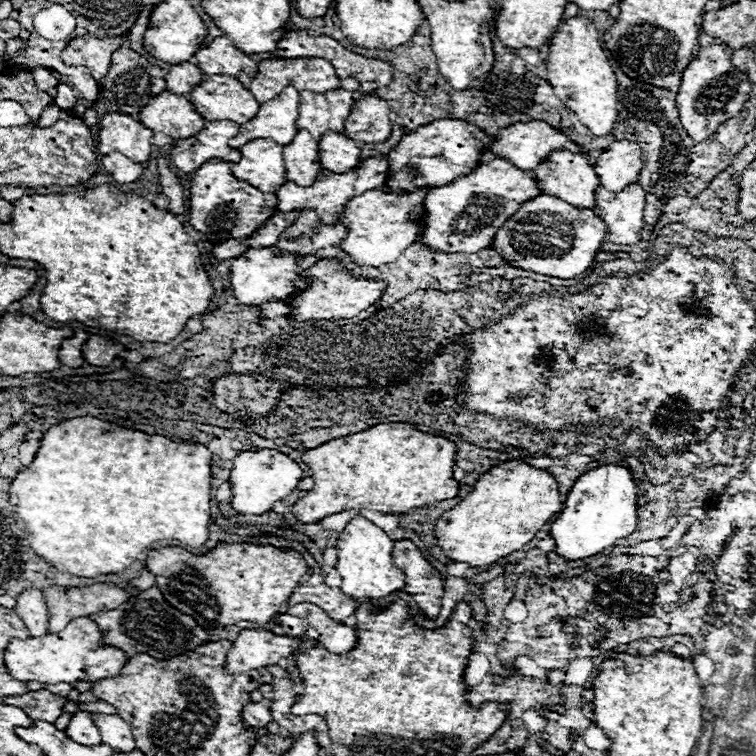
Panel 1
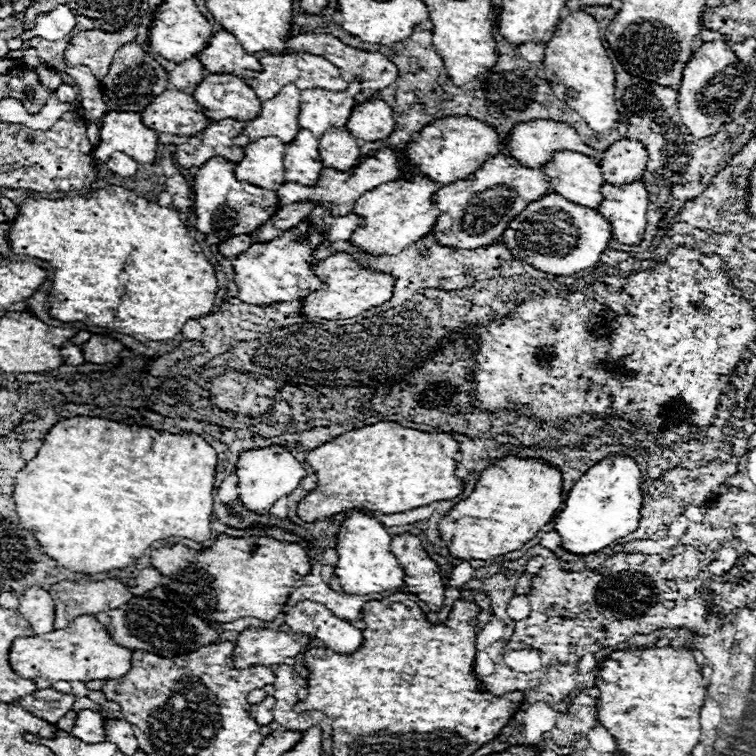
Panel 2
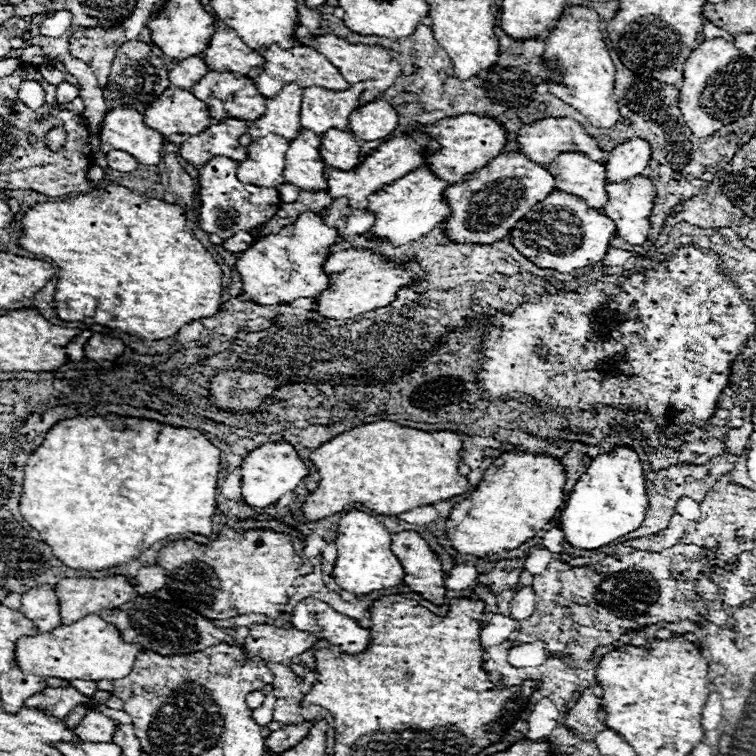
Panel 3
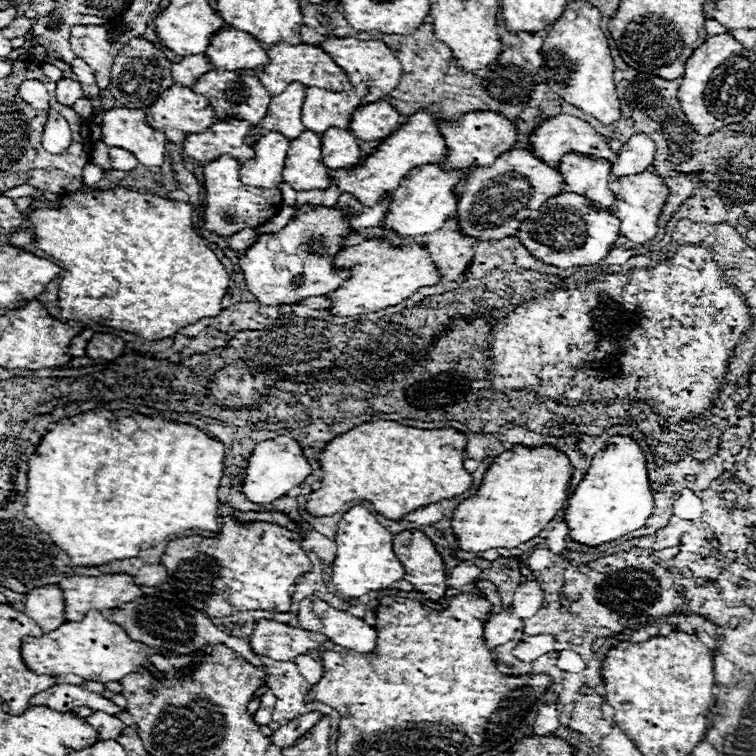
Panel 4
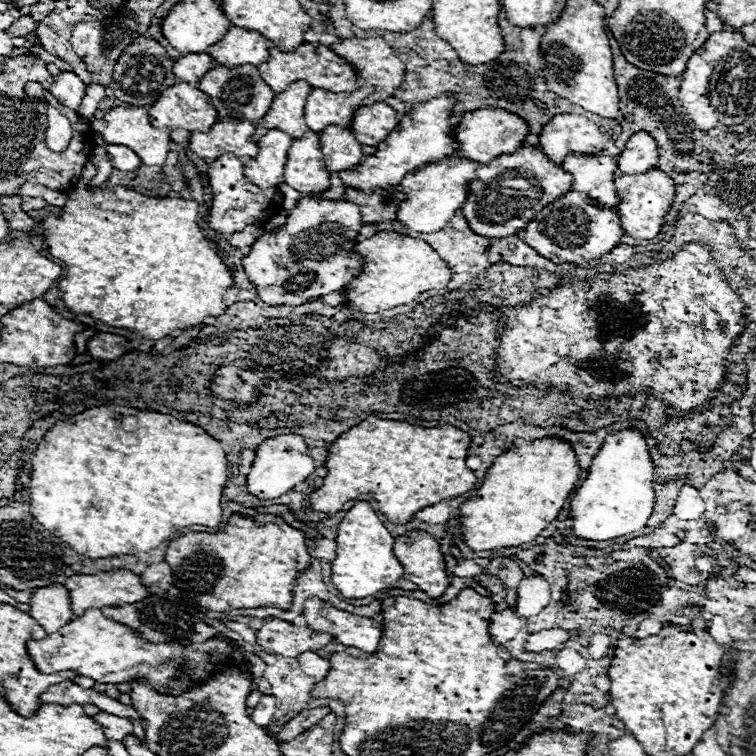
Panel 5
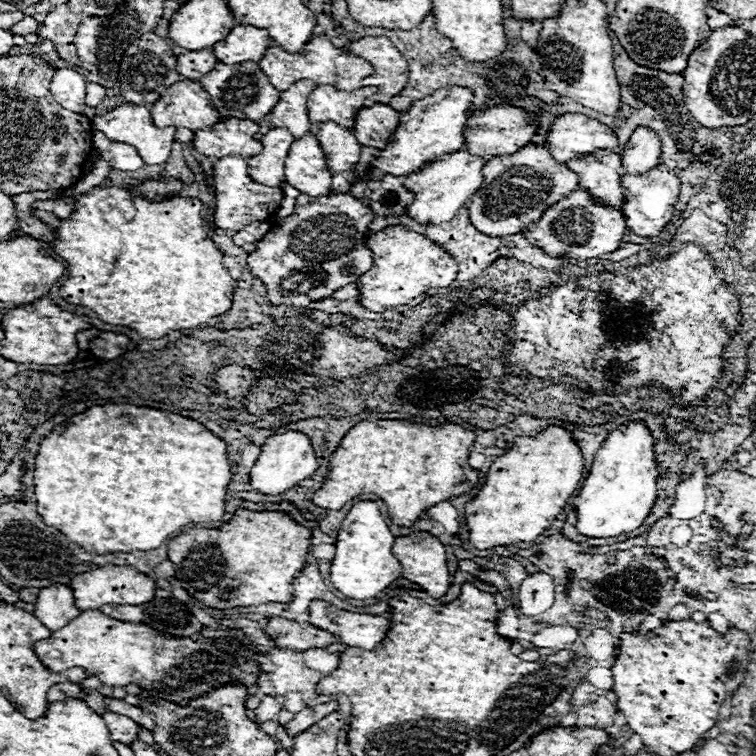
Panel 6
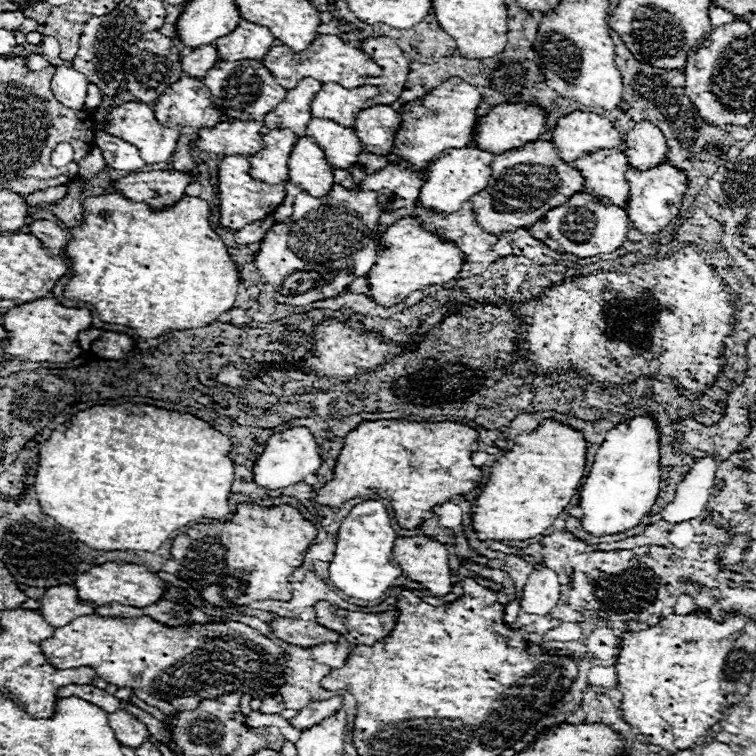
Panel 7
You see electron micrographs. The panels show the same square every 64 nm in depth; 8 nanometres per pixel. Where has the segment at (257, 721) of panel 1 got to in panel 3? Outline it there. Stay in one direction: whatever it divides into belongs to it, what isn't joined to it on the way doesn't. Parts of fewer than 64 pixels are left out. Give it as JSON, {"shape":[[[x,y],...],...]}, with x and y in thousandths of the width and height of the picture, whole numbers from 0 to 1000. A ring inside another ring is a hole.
{"shape":[[[352,918],[349,923],[349,931],[339,939],[333,939],[333,947],[336,952],[344,958],[344,960],[352,960],[354,955],[360,955],[360,939],[362,939],[362,931],[365,931],[365,921],[362,918]]]}

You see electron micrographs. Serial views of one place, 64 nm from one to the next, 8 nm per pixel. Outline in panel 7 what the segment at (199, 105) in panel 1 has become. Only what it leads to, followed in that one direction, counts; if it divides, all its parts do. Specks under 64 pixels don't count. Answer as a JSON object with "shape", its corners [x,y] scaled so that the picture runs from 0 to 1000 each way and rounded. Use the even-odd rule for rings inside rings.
{"shape":[[[291,79],[291,85],[286,85],[286,90],[280,90],[267,108],[272,116],[278,116],[286,143],[294,151],[315,159],[349,159],[349,153],[360,148],[381,124],[378,116],[365,111],[362,101],[344,79],[317,79],[317,85],[302,85],[302,79]]]}

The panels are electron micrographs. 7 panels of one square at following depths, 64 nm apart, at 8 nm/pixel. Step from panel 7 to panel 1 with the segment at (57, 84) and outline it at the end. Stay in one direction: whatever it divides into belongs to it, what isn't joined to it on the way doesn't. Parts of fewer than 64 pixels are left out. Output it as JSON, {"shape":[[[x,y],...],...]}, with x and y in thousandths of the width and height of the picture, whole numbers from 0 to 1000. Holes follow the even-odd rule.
{"shape":[[[79,111],[77,124],[74,124],[74,138],[85,146],[95,146],[101,140],[101,135],[103,135],[103,122],[95,114]]]}

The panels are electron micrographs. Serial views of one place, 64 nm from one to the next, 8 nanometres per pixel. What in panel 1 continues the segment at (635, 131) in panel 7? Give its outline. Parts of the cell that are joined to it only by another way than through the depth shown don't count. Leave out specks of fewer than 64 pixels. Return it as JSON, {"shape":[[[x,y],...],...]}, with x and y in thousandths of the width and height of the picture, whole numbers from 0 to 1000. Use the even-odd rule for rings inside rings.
{"shape":[[[833,185],[807,190],[804,198],[796,201],[786,217],[788,230],[794,235],[794,246],[810,254],[820,254],[831,243],[839,243],[849,220],[849,198],[841,188]]]}

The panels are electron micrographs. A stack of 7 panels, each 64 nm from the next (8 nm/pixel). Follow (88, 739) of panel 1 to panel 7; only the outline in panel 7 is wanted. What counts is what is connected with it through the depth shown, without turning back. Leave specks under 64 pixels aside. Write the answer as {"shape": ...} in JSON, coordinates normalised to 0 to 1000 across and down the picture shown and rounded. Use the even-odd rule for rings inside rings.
{"shape":[[[164,939],[143,944],[143,952],[146,952],[146,960],[153,968],[153,976],[172,989],[183,989],[185,984],[196,981],[196,976],[198,976],[193,958],[180,952],[180,947],[175,947]]]}

